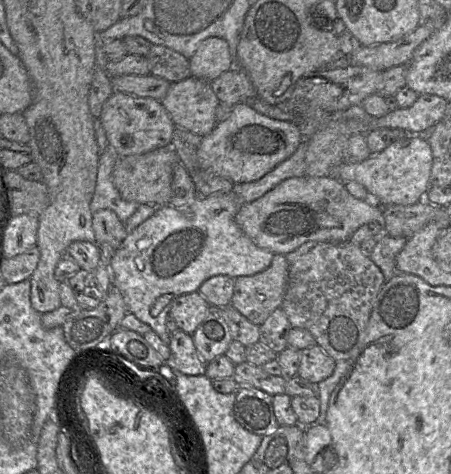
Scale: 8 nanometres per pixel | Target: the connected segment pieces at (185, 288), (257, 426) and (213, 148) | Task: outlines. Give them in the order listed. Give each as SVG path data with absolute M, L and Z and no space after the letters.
M230 192L197 197L188 207L158 207L154 215L129 232L116 249L110 261L112 285L121 292L127 312L150 326L165 344L169 344L171 336L166 329L166 319L176 298L197 292L201 284L213 276L252 276L271 264L274 253L258 247L235 221L243 204Z
M238 387L235 392L233 413L246 430L266 436L280 426L275 418L270 394L253 387Z
M239 103L227 119L217 123L211 133L202 138L197 155L205 171L225 177L234 184L242 184L261 179L291 157L303 140L296 123L268 118Z

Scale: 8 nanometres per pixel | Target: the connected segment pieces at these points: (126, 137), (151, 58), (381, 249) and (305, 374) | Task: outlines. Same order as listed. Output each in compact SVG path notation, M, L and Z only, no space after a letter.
M114 91L103 105L100 120L109 146L119 157L141 155L172 146L171 141L176 126L158 100Z
M152 44L146 59L150 74L170 83L180 82L191 76L189 60L170 48Z
M385 233L378 237L370 258L383 273L385 281L404 273L397 269L396 257L405 246L406 241L406 238L392 237Z
M316 344L301 350L297 374L310 383L318 384L332 375L335 365L336 361Z

